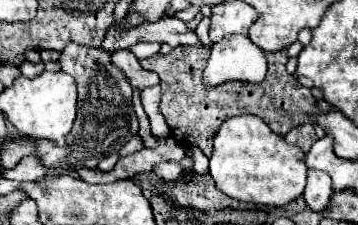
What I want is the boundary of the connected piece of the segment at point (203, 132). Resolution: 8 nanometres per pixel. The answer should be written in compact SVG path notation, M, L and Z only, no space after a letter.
M176 47L168 55L152 55L140 61L144 69L156 71L160 75L160 87L162 87L162 101L160 111L166 117L168 127L172 129L172 137L180 141L186 149L198 147L206 157L212 153L212 137L216 135L218 127L224 123L224 119L232 115L258 115L264 119L274 133L286 135L292 127L308 121L302 119L306 113L316 113L316 99L312 97L310 89L302 87L294 75L290 75L284 67L288 61L286 51L268 53L268 73L262 83L250 85L246 81L230 81L222 83L218 87L204 87L202 85L202 69L208 61L210 49L206 47Z

